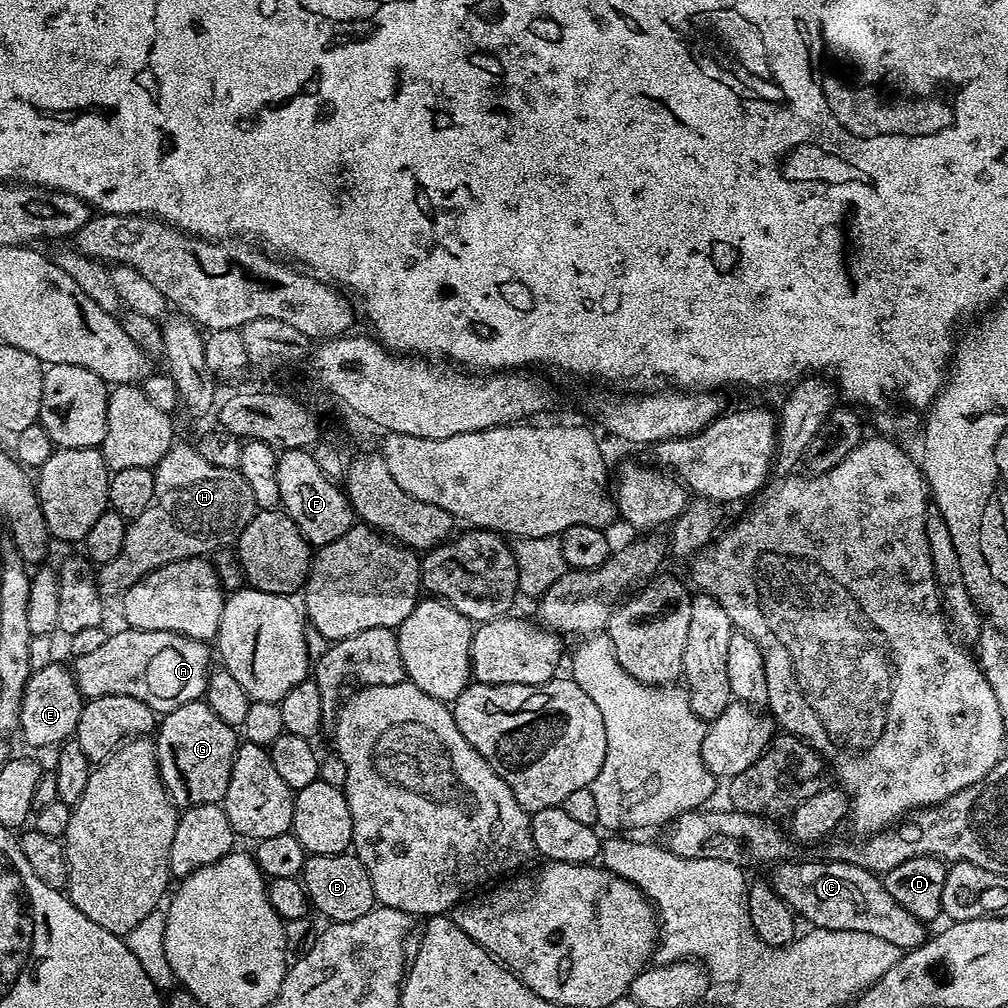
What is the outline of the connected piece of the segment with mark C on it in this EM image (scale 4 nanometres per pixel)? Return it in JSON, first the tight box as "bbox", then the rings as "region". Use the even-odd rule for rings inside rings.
{"bbox":[768,861,928,952],"region":[[[798,861],[775,863],[771,867],[772,874],[768,876],[768,880],[773,891],[800,918],[802,916],[810,922],[811,927],[872,934],[893,943],[902,952],[912,951],[924,944],[928,937],[927,925],[894,901],[877,873],[858,867],[857,864],[840,861]]]}

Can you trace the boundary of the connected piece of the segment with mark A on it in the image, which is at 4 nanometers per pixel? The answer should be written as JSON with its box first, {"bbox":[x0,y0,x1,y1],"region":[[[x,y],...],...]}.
{"bbox":[74,627,211,714],"region":[[[125,627],[124,632],[112,632],[91,654],[75,657],[74,671],[76,684],[86,698],[105,696],[106,694],[126,694],[146,702],[153,712],[167,714],[186,702],[201,699],[208,684],[208,673],[211,669],[211,647],[202,640],[194,640],[186,635],[178,635],[170,630],[138,630]]]}

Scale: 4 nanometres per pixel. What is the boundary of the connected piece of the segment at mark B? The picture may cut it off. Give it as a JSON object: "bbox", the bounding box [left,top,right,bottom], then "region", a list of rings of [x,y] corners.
{"bbox":[299,851,377,924],"region":[[[351,851],[338,854],[309,855],[304,862],[304,868],[300,871],[299,879],[302,881],[309,905],[316,908],[325,916],[325,921],[341,924],[342,922],[354,922],[354,918],[362,918],[362,914],[370,914],[370,910],[377,907],[374,886],[370,882],[370,874],[366,874],[366,866]]]}

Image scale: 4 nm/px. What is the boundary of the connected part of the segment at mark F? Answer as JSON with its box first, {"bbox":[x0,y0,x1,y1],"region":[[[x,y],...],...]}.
{"bbox":[278,448,354,548],"region":[[[290,448],[279,453],[278,494],[283,511],[299,526],[309,545],[321,548],[352,529],[354,513],[345,489],[322,472],[311,451]]]}

